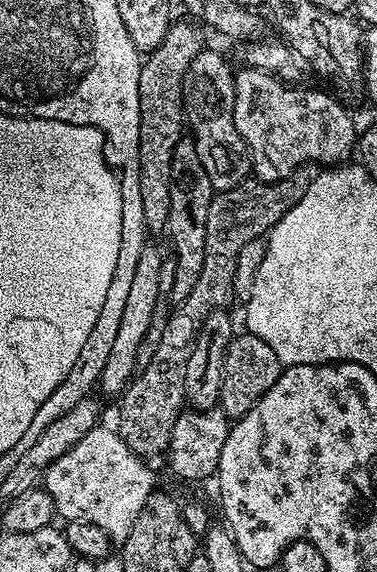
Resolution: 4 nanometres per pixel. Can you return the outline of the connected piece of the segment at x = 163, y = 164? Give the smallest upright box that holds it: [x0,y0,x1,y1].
[138,19,204,233]

